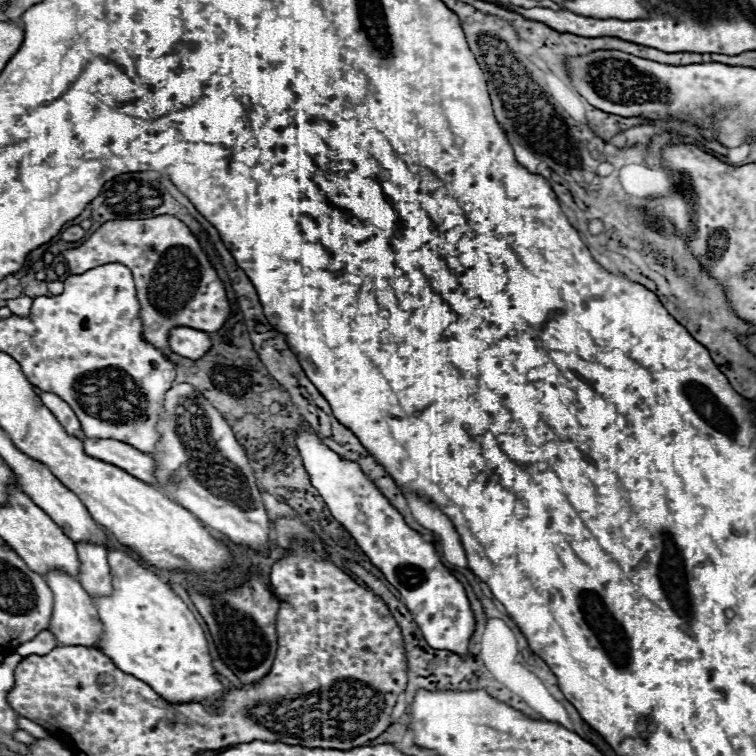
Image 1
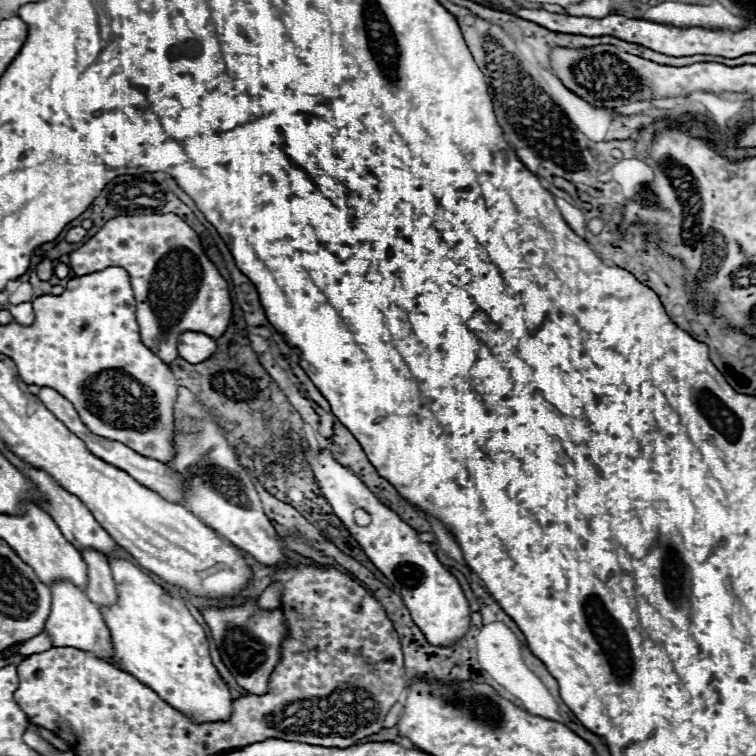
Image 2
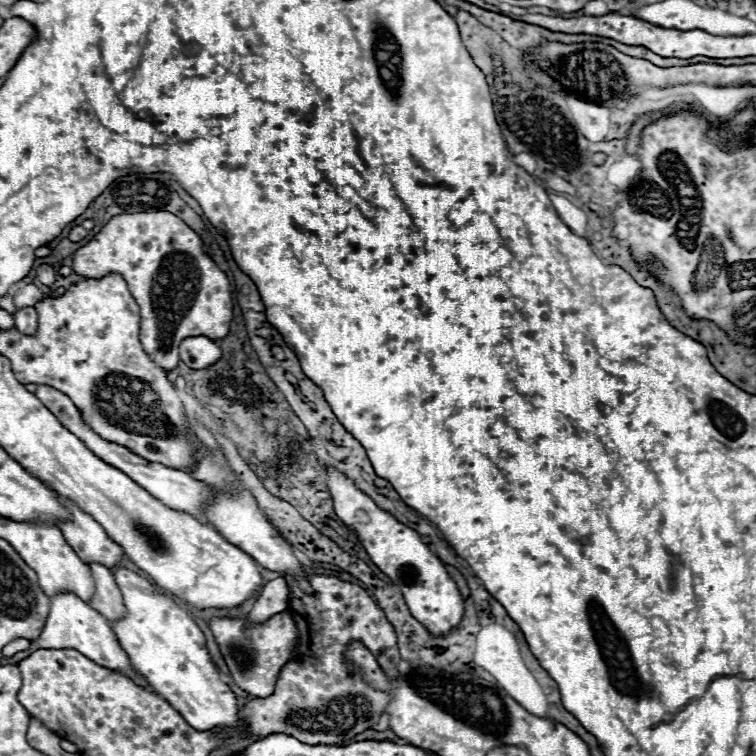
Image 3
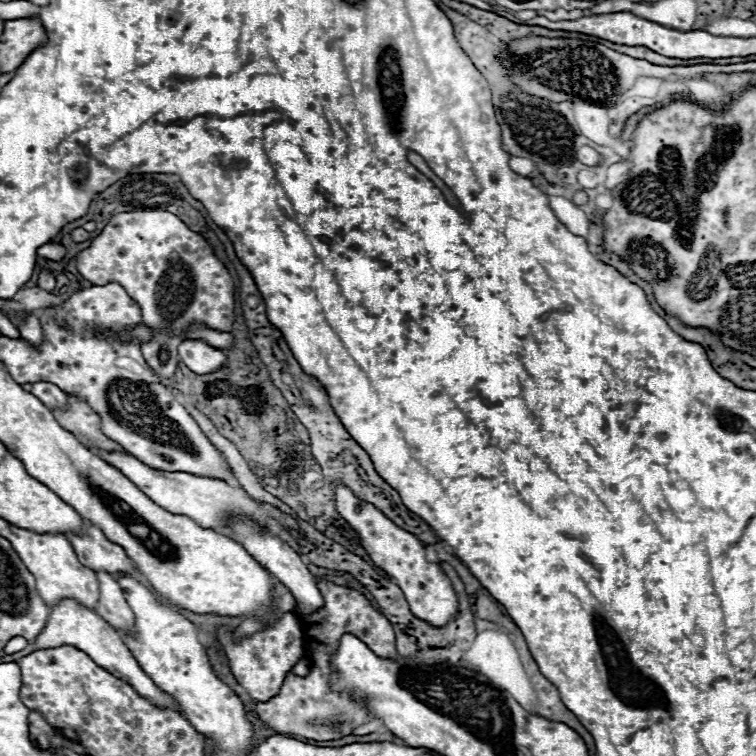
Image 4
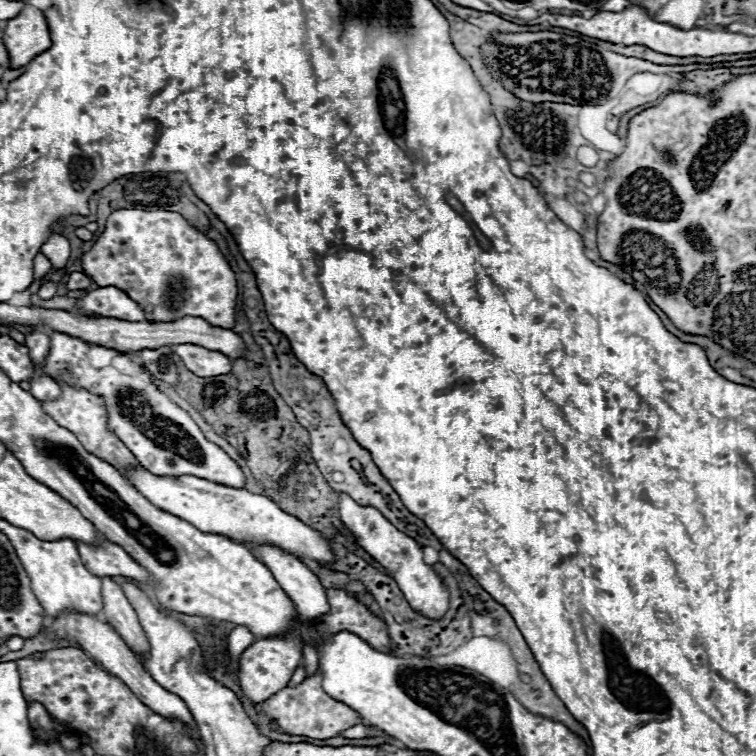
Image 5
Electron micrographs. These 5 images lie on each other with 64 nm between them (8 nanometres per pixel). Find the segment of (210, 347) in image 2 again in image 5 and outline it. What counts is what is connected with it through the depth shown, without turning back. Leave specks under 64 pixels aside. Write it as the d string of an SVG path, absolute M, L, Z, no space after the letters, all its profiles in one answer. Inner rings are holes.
M178 344L178 346L174 346L174 352L182 358L182 362L186 364L186 368L190 372L194 372L196 376L200 376L200 378L222 376L222 374L230 372L230 368L232 368L230 358L226 358L220 352L206 350L202 346Z

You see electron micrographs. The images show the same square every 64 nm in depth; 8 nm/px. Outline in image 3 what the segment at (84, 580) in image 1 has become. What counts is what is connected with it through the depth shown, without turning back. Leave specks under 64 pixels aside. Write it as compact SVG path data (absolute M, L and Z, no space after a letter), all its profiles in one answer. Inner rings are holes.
M90 564L90 568L96 580L96 592L90 606L102 612L102 616L106 616L106 620L110 622L120 620L122 616L126 616L126 606L122 604L122 594L114 582L112 570L102 564Z

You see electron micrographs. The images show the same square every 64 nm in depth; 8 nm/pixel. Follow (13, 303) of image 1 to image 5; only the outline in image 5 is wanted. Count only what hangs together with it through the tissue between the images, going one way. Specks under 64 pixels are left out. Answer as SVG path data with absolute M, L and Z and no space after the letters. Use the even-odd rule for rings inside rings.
M34 328L34 332L26 334L26 346L30 350L30 358L34 360L34 364L42 368L50 350L50 336L44 330Z

